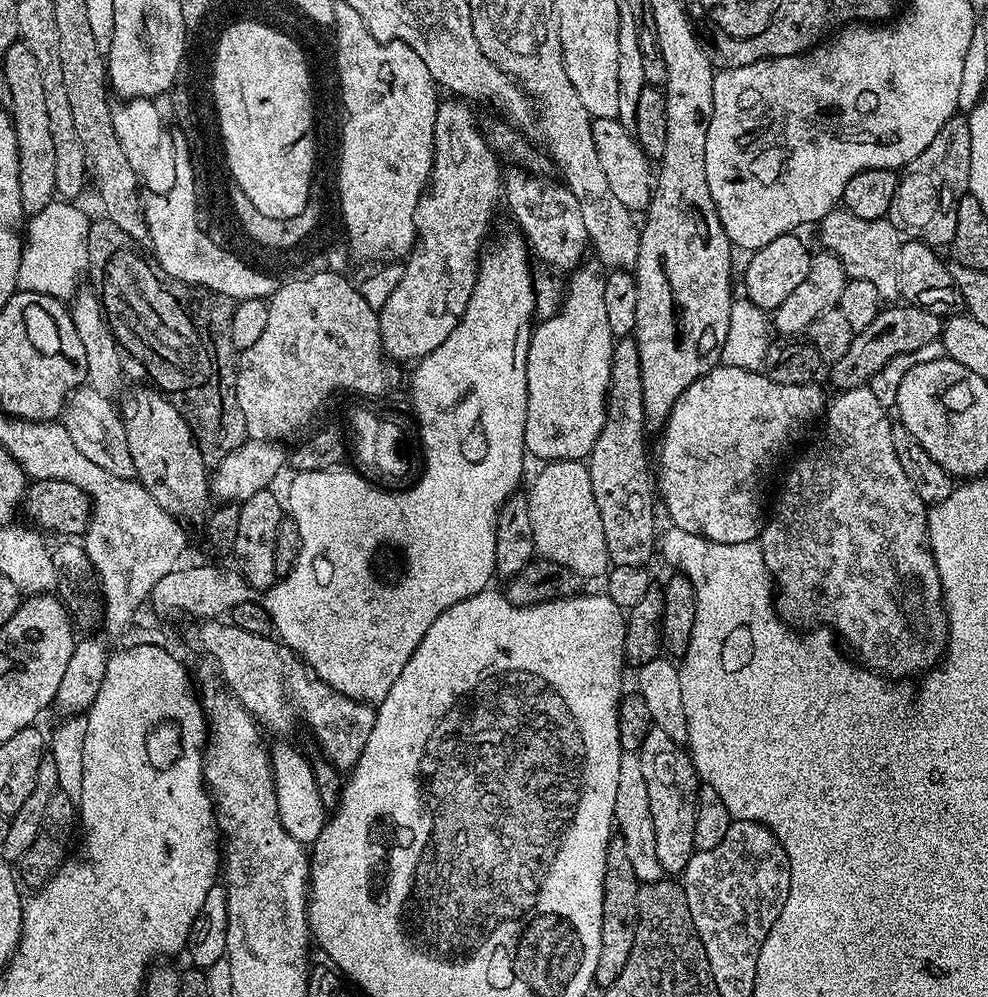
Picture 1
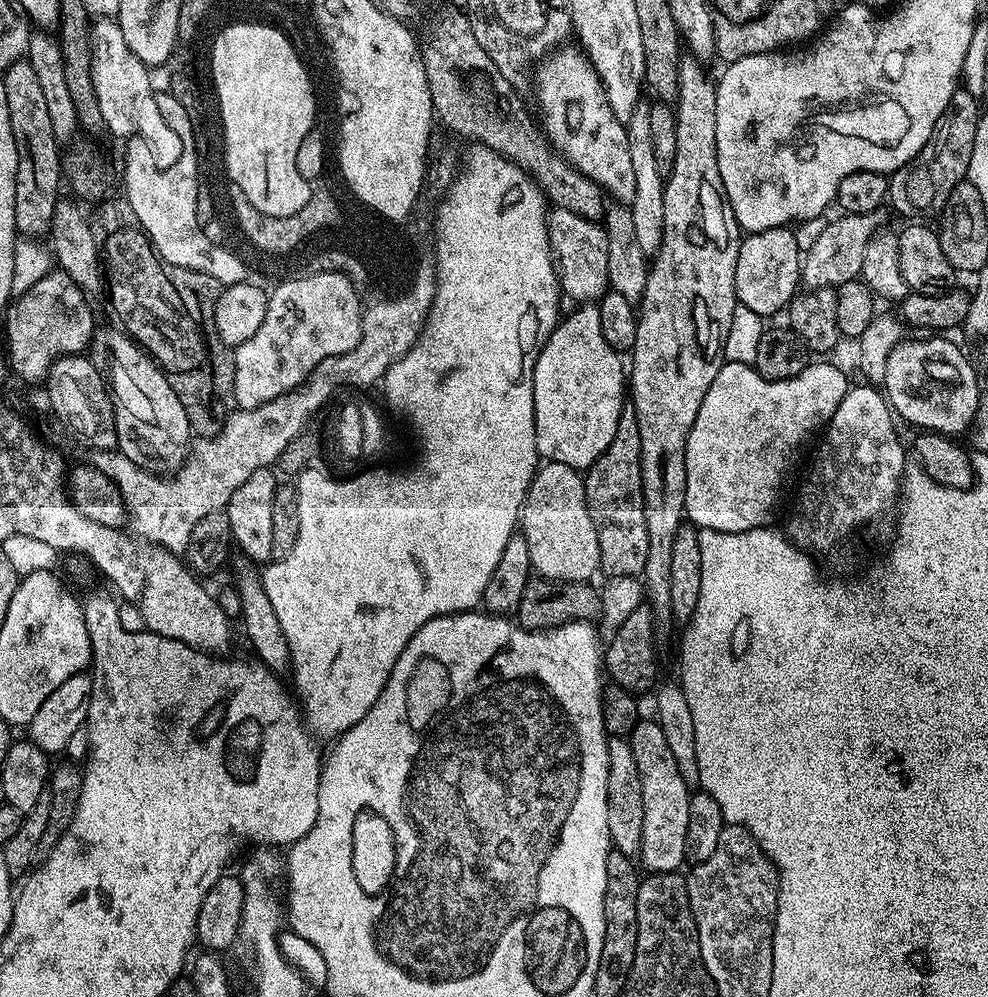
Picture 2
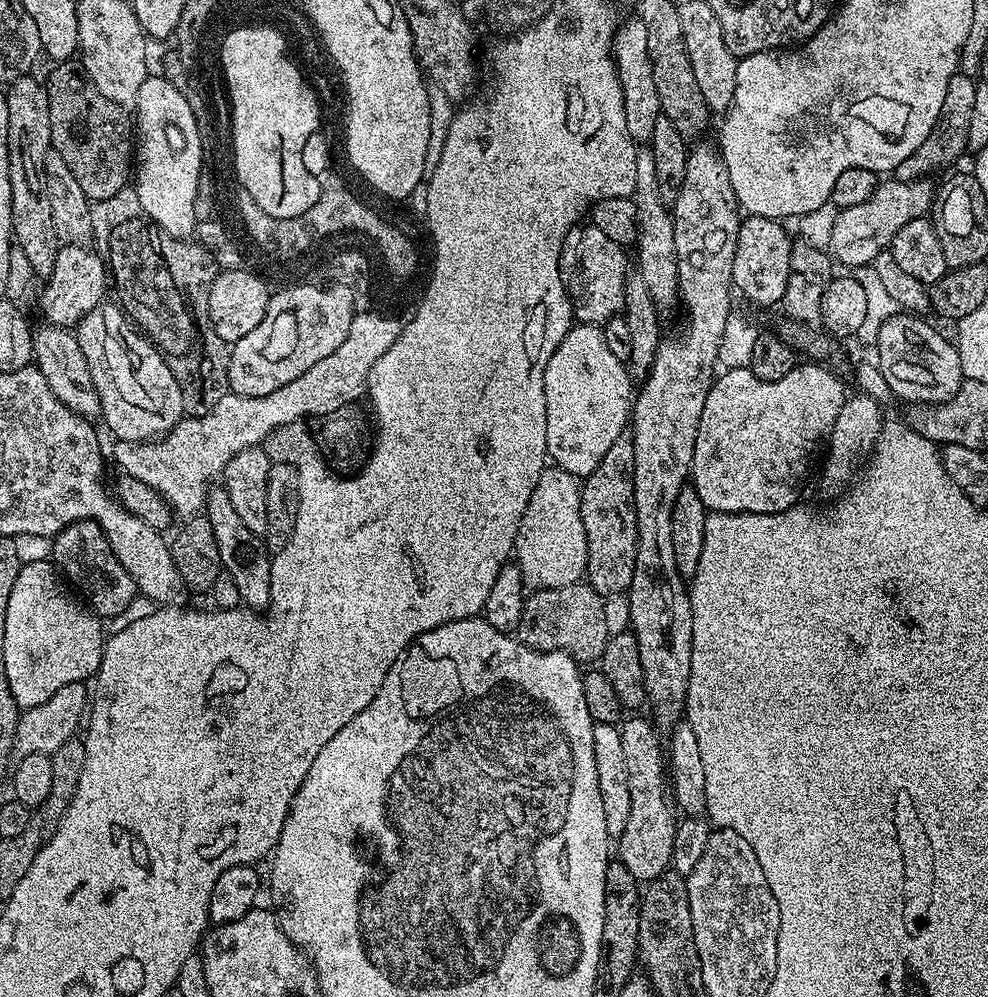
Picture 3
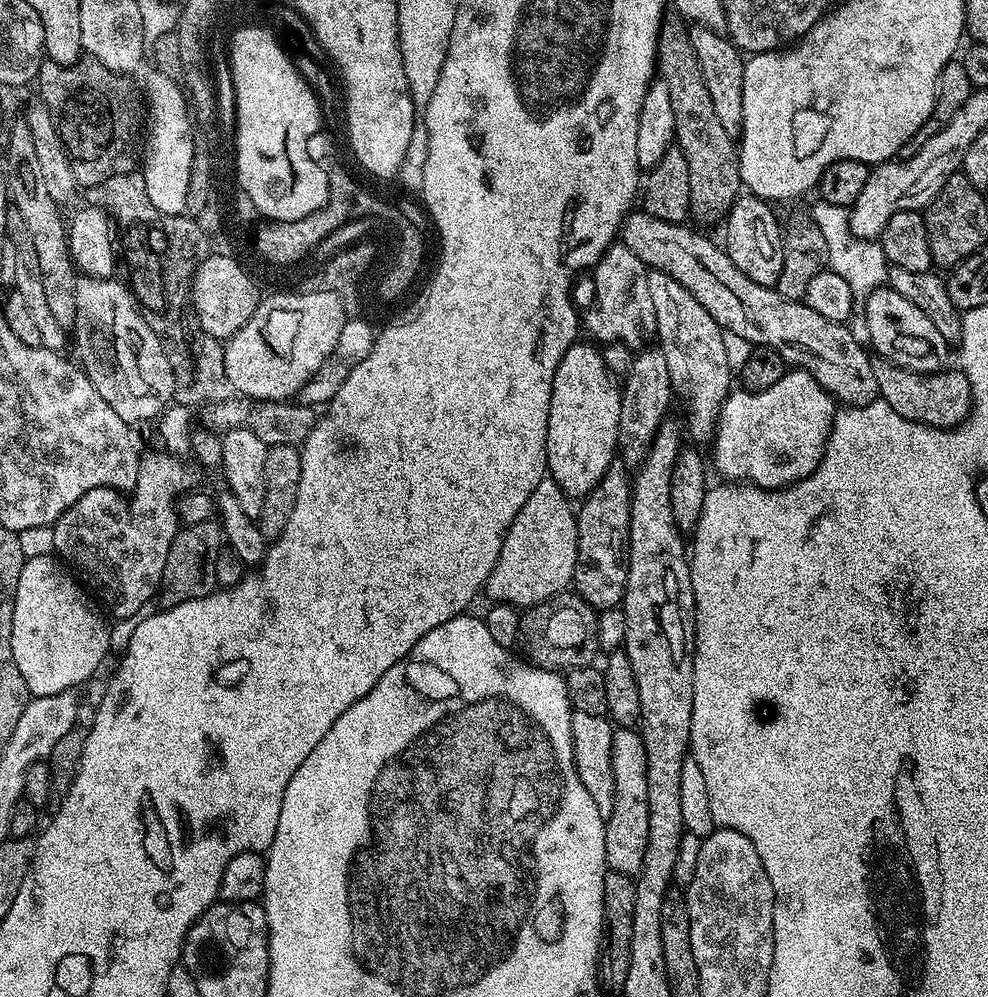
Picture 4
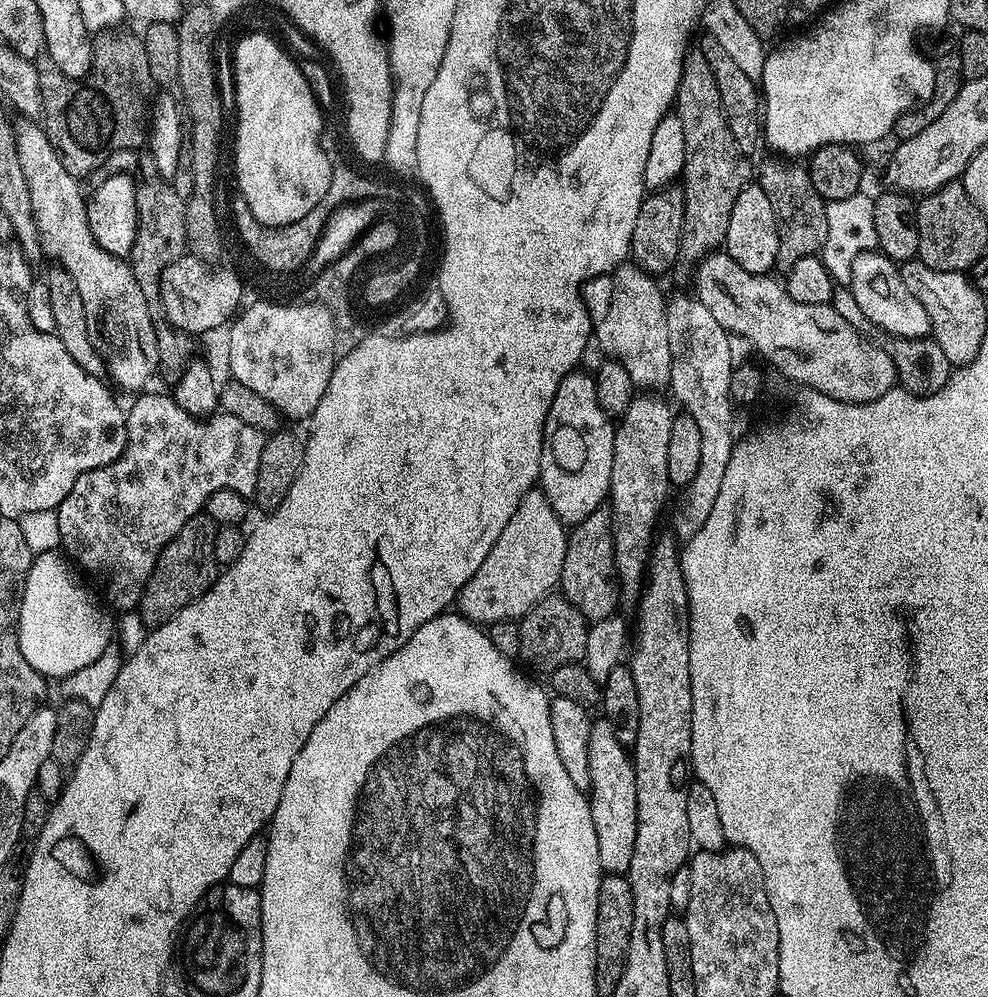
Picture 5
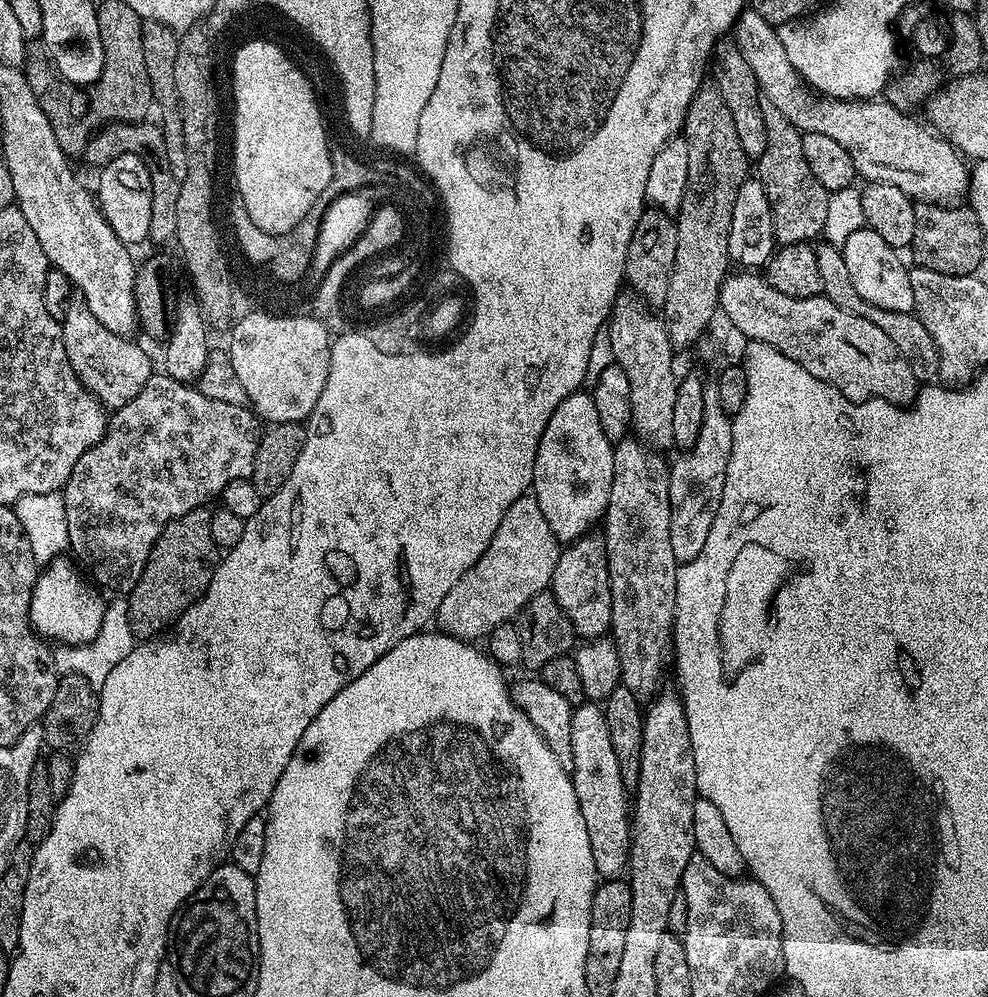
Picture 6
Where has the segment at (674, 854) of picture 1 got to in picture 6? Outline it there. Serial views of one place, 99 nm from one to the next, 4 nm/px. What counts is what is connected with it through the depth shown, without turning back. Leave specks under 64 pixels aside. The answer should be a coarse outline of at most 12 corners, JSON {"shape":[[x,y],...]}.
{"shape":[[599,703],[573,707],[570,775],[596,875],[628,866],[630,792]]}

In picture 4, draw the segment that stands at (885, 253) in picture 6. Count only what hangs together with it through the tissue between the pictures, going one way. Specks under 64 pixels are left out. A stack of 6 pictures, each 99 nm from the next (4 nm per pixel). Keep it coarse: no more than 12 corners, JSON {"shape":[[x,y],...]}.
{"shape":[[885,286],[863,301],[871,351],[935,374],[949,341],[910,298]]}

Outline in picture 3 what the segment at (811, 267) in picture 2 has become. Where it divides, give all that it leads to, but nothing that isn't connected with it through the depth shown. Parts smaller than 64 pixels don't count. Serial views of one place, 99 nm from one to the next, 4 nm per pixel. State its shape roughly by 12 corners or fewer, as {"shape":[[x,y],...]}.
{"shape":[[884,178],[835,213],[831,255],[871,265],[906,222],[929,215],[934,184]]}

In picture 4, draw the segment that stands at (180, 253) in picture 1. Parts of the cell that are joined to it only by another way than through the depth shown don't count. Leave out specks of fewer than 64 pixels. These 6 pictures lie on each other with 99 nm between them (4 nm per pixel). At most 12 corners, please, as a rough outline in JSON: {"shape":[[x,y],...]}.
{"shape":[[149,72],[142,196],[183,216],[193,123],[173,80]]}

